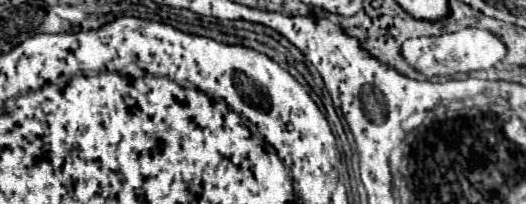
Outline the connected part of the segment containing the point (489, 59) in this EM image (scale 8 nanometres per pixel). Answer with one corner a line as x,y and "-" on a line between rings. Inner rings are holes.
466,27
456,33
446,33
440,37
418,37
402,43
402,55
406,61
426,77
432,75
454,75
454,73
470,73
478,69
490,69
506,57
506,45
490,31

